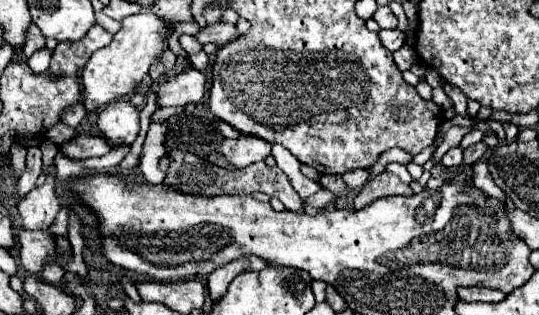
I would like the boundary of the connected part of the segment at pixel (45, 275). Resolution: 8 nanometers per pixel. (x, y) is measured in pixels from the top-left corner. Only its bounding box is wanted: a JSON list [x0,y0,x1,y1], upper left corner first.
[41,266,63,284]

